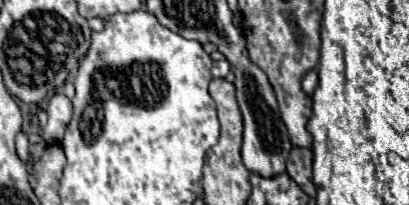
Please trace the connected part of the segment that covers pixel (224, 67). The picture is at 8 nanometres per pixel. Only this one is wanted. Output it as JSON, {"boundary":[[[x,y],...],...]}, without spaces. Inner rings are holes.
{"boundary":[[[226,59],[213,63],[211,74],[214,78],[226,78],[231,79],[230,64]]]}

